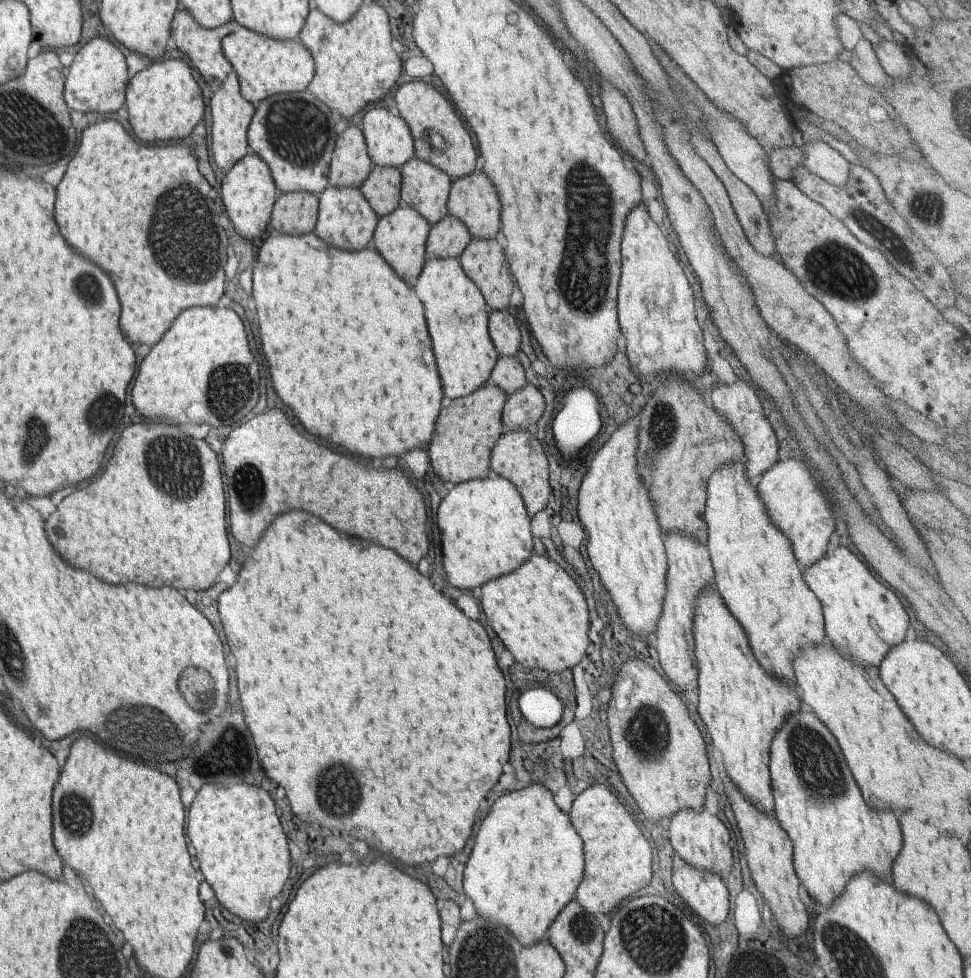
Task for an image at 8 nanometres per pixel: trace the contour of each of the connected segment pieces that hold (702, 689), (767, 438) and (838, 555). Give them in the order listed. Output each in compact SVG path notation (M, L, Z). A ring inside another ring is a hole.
M707 585L696 599L693 618L695 655L699 668L697 678L699 716L710 735L713 746L722 754L727 779L731 780L746 800L760 812L774 816L774 799L769 771L769 753L775 734L794 713L800 711L800 696L794 685L785 685L780 679L772 678L758 664L749 645L747 634L741 624L732 616L716 588Z
M738 379L731 385L718 384L718 388L710 394L714 410L725 418L730 426L738 433L742 439L746 458L747 475L751 480L757 481L770 467L778 462L779 442L776 433L771 425L772 421L764 415L762 402L758 399L754 387Z
M837 547L832 552L832 556L826 554L818 562L802 571L805 583L821 602L827 642L854 665L878 669L887 652L904 641L906 629L909 627L908 614L904 610L900 598L888 586L884 586L880 580L876 580L872 576L870 568L847 547Z

